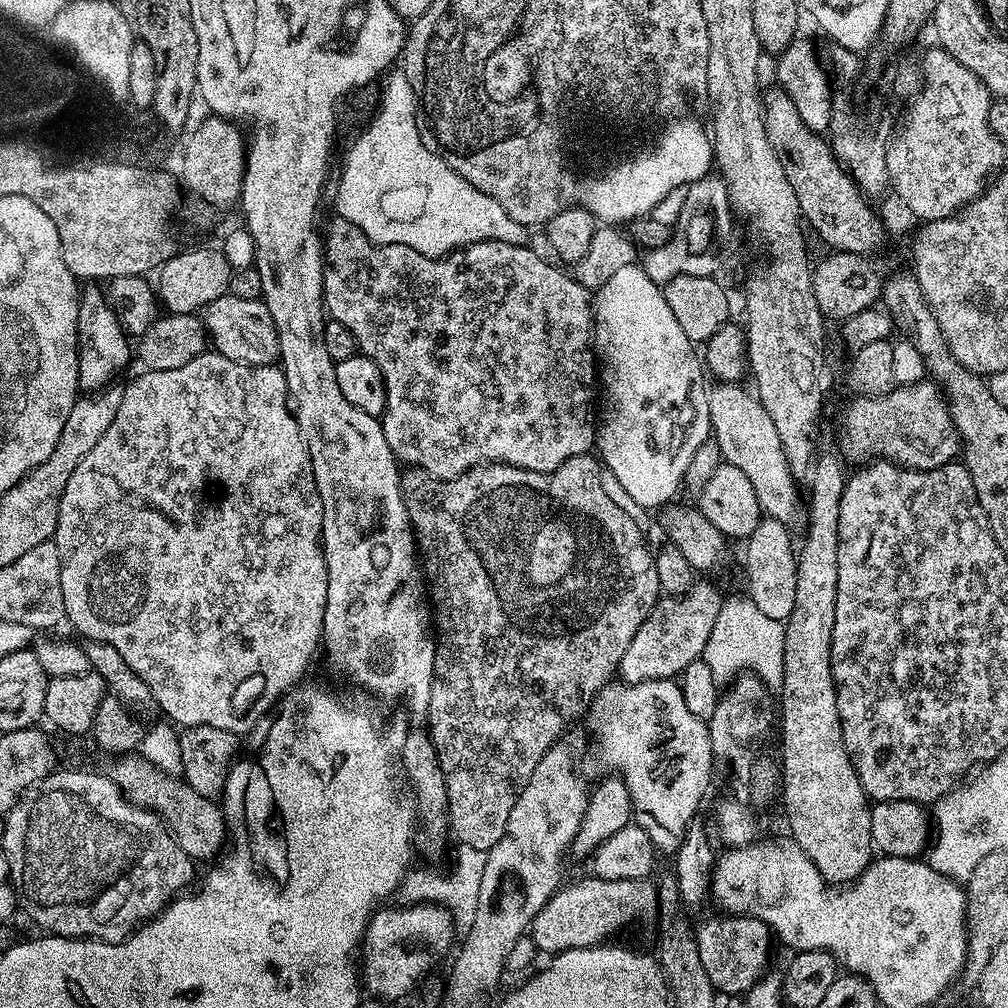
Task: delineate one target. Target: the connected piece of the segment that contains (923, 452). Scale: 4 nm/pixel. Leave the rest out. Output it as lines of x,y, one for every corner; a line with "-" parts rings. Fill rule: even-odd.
928,378
917,384
894,386
881,396
852,398
844,408
840,448
843,459
853,460
856,466
873,460
888,460
915,472
929,472
953,463
962,452
960,436
950,418
948,401
940,387

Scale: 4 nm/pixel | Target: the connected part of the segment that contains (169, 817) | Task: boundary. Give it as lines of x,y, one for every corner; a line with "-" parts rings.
142,755
118,756
111,763
110,775
112,781
120,787
121,794
131,804
156,813
164,821
178,846
182,846
182,850
186,850
193,861
211,861
221,855
226,844
226,816
215,799
198,794
198,790
191,788
179,775
164,773

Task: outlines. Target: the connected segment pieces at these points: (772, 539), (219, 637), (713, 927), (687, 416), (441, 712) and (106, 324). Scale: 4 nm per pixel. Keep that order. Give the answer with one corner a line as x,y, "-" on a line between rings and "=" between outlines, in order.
761,519
760,525
747,536
745,544
748,545
744,548
744,580
748,583
746,595
754,602
754,606
758,606
758,610
762,610
762,614
781,622
786,622
790,618
790,610
794,610
797,549
794,544
792,548
792,536
788,531
789,525
782,523
781,520
=
206,350
198,358
186,362
186,366
178,366
178,370
141,371
139,375
140,377
137,380
132,380
129,384
125,383
123,385
122,406
118,406
118,414
114,418
114,422
110,422
110,430
106,430
106,434
102,434
102,438
94,445
94,450
90,450
90,454
86,454
86,458
82,458
82,462
78,462
78,470
74,470
74,474
70,474
70,482
66,482
66,490
62,494
54,543
62,566
64,615
67,623
69,625
72,623
84,635
82,637
88,640
109,643
110,646
114,646
115,650
118,650
119,654
122,654
122,658
126,660
126,665
130,666
138,674
138,677
142,678
142,681
149,686
155,707
160,707
166,714
164,716
173,725
179,726
181,729
193,728
194,726
218,726
218,730
243,734
243,732
248,732
255,726
256,720
244,713
242,705
236,704
240,700
240,687
247,680
260,676
260,684
264,687
264,692
258,693
253,698
252,712
256,716
265,715
264,717
267,717
273,705
307,677
304,675
307,674
308,667
311,666
312,659
316,656
316,648
318,652
322,644
324,615
326,614
326,602
328,601
328,571
324,561
324,545
320,539
322,534
322,498
318,494
318,486
314,482
314,466
310,462
310,454
304,441
304,435
300,433
300,427
290,407
286,378
279,367
271,364
239,364
220,355
215,350
=
720,914
717,917
717,920
708,920
701,928
695,929
698,958
702,958
706,978
710,978
717,993
728,998
739,997
741,994
747,994
769,967
770,929
767,924
753,916
=
639,263
622,266
622,270
617,270
616,273
610,274
610,282
606,282
601,288
595,289
592,322
592,343
598,361
598,384
602,389
602,411
598,416
595,442
599,459
602,461
603,467
612,472
614,478
618,478
618,482
622,482
623,488
626,489
626,494
630,494
630,498
634,498
634,502
638,502
638,506
649,510
659,509
661,506
667,505
675,497
672,495
676,491
678,493
681,491
688,460
684,458
676,460
676,455
683,450
684,439
687,438
688,431
696,424
696,415
699,412
701,415
706,408
706,387
704,388
706,372
702,367
697,345
690,338
686,338
686,334
682,331
682,326
678,326
677,320
674,319
674,313
670,311
670,306
664,297
663,287
654,283
=
592,454
570,458
553,472
535,472
512,464
486,464
463,472
456,480
436,480
420,468
409,467
401,475
400,493
404,496
408,520
416,537
422,575
430,597
430,612
434,617
434,682
430,686
426,731
436,747
436,757
446,782
448,825
451,835
456,835
461,845
488,853
498,838
506,834
510,810
514,810
518,794
522,794
526,782
530,782
534,766
542,762
542,754
546,754
546,750
563,737
560,735
564,727
583,708
585,711
595,700
596,693
617,675
622,654
630,650
630,642
634,642
638,626
646,622
650,610
661,599
654,552
644,541
645,529
639,528
622,506
614,506
612,499
602,490
602,464
=
88,286
80,293
80,309
78,310
78,330
76,331
76,349
78,350
78,378
80,387
85,393
95,394
111,385
112,380
124,367
127,366
128,360
133,359
134,348
130,341
129,333
124,331
124,325
121,324
116,311
110,307
108,297
103,291
100,292
96,286

